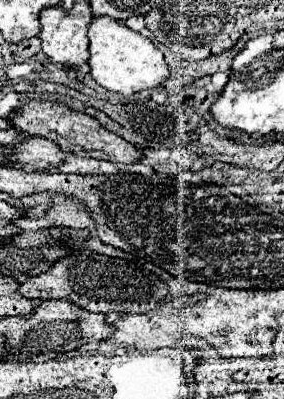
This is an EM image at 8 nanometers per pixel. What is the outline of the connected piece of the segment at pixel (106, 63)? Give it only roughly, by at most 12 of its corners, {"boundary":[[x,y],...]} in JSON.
{"boundary":[[109,16],[93,18],[91,76],[131,96],[169,74],[149,38]]}

